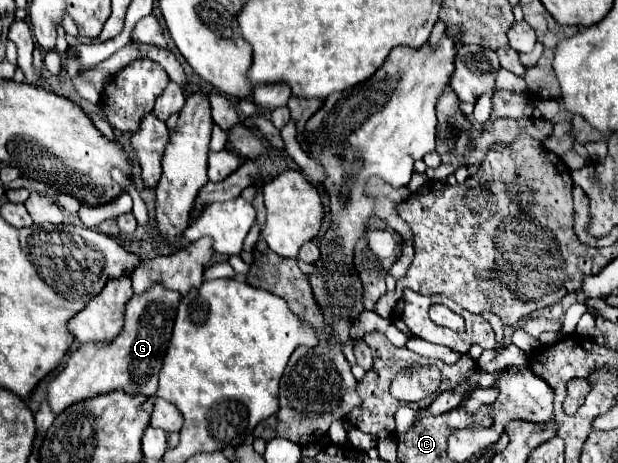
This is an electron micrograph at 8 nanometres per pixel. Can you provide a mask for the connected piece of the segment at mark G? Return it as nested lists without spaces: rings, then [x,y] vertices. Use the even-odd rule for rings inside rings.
[[[157,283],[147,293],[131,297],[125,311],[125,327],[109,345],[87,343],[71,351],[67,365],[49,383],[47,401],[53,413],[59,415],[79,399],[95,397],[99,393],[109,393],[115,389],[123,389],[129,395],[143,393],[147,397],[153,397],[157,391],[157,375],[163,365],[167,341],[171,339],[179,299],[179,293]]]

